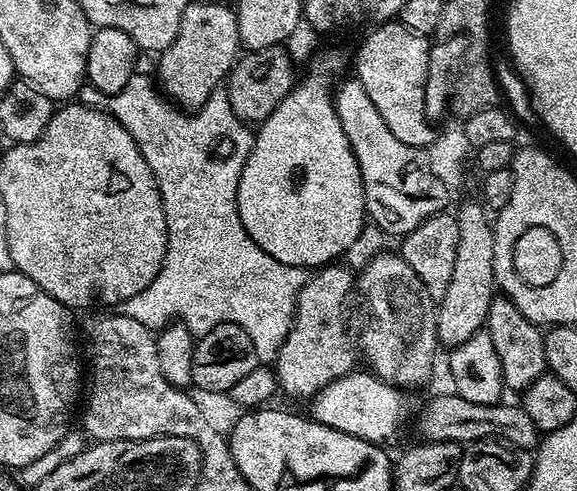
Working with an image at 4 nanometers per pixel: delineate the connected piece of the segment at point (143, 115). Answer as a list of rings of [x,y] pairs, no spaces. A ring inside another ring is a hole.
[[[135,74],[128,86],[124,86],[124,90],[114,96],[103,96],[89,86],[79,88],[77,94],[81,103],[89,104],[92,108],[105,109],[116,117],[124,130],[128,130],[128,134],[132,134],[140,154],[144,154],[144,162],[148,162],[156,178],[168,222],[168,246],[162,269],[148,287],[120,306],[121,315],[130,317],[151,330],[160,330],[179,318],[195,338],[208,335],[217,324],[235,324],[243,328],[248,338],[252,338],[252,346],[259,361],[273,361],[280,346],[284,346],[284,338],[288,338],[298,295],[306,285],[308,272],[300,266],[276,262],[272,254],[264,254],[264,250],[260,250],[260,246],[252,242],[248,230],[244,230],[244,222],[240,222],[238,187],[242,167],[245,166],[250,148],[254,144],[251,129],[233,112],[225,91],[214,92],[202,108],[187,114],[163,95],[159,85],[151,77],[150,81],[142,75]],[[194,124],[207,124],[207,142],[222,144],[222,152],[210,153],[208,149],[194,144]]]

